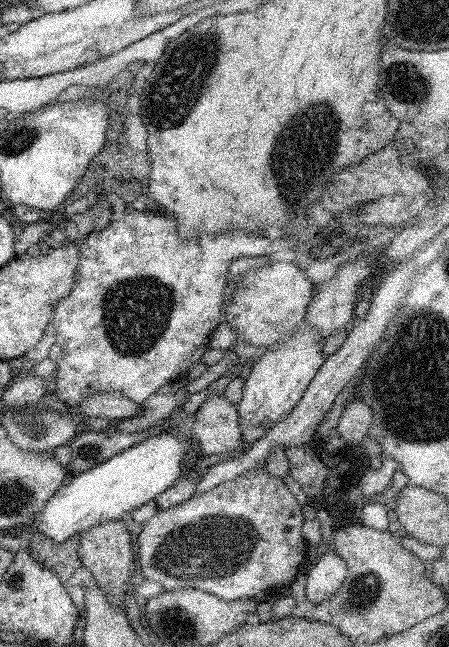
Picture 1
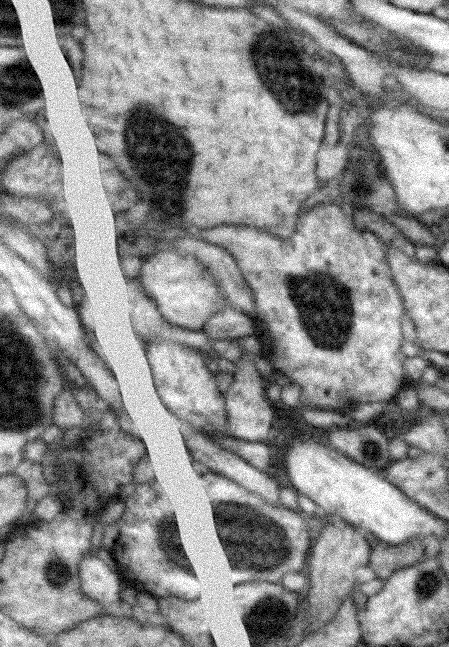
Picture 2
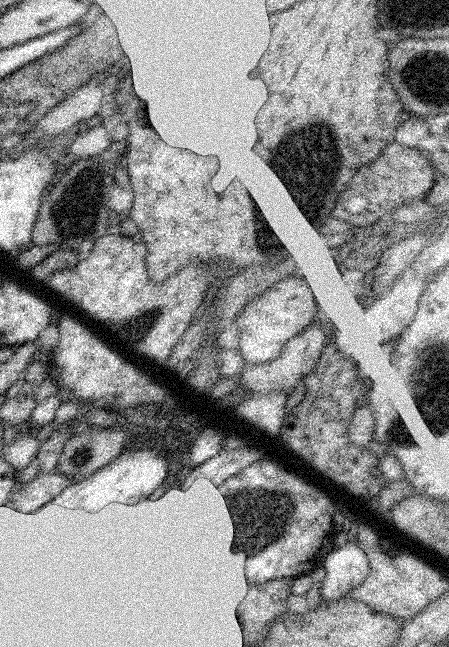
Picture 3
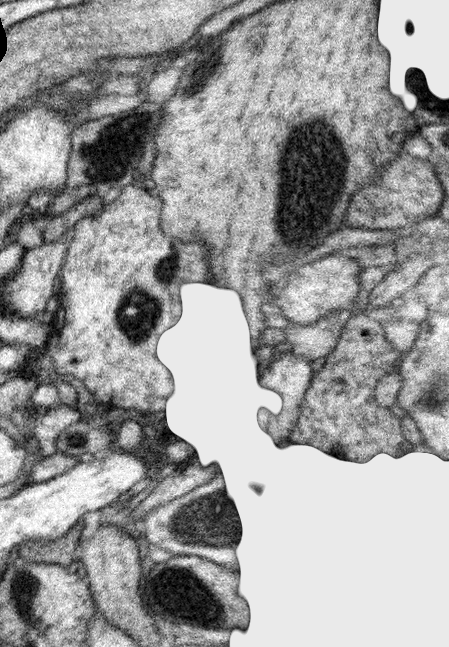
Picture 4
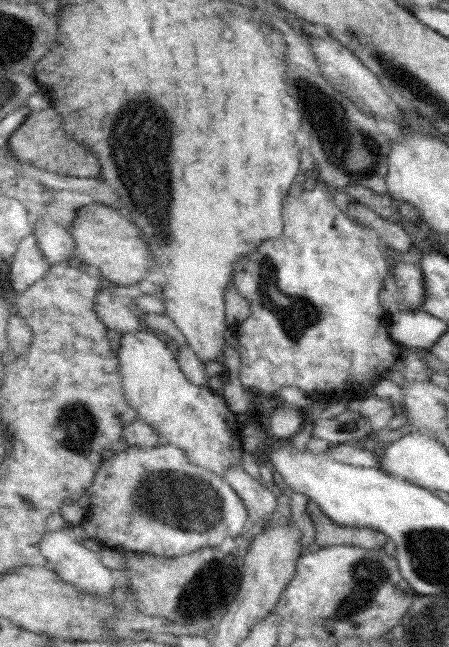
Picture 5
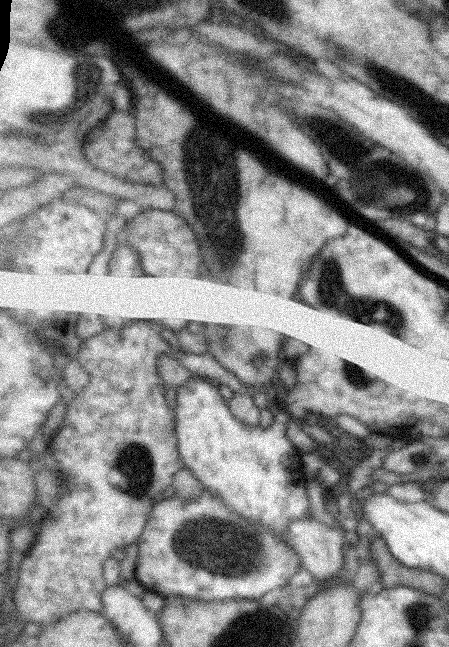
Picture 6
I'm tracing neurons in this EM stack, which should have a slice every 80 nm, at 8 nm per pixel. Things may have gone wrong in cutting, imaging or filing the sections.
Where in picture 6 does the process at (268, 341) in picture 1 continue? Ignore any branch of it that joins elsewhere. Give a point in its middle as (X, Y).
(171, 254)

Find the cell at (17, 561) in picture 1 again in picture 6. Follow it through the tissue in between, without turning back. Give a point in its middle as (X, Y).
(404, 641)

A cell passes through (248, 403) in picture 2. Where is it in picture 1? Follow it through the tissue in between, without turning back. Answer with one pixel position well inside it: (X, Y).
(216, 432)

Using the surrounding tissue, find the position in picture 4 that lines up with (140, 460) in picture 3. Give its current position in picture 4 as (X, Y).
(134, 453)

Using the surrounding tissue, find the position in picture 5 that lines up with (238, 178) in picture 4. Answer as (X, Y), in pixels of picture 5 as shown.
(213, 152)

